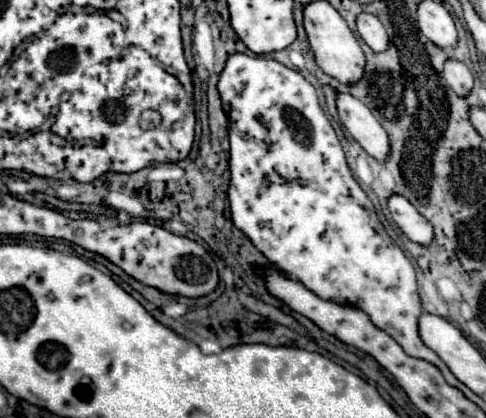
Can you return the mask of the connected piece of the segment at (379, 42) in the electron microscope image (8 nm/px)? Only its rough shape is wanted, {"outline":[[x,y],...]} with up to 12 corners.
{"outline":[[371,13],[357,15],[357,33],[377,53],[389,37]]}

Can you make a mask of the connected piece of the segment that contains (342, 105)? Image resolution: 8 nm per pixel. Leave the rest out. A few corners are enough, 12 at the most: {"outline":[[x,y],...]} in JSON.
{"outline":[[337,93],[337,113],[349,135],[375,159],[389,137],[369,107]]}

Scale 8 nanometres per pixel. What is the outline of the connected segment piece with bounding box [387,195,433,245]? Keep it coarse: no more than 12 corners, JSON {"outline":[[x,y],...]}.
{"outline":[[391,195],[387,209],[411,241],[429,245],[433,227],[403,195]]}

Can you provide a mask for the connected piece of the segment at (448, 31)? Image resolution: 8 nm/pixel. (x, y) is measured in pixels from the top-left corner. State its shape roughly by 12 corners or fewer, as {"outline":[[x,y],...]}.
{"outline":[[437,1],[417,5],[421,33],[437,47],[457,43],[451,13]]}

